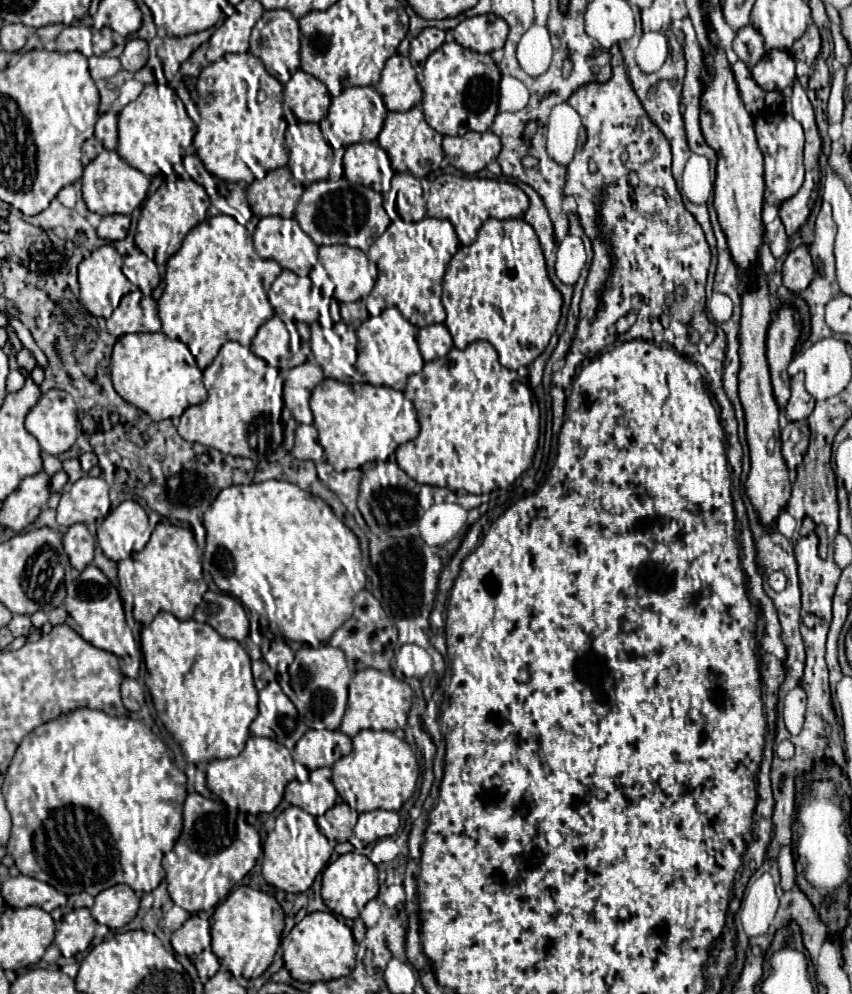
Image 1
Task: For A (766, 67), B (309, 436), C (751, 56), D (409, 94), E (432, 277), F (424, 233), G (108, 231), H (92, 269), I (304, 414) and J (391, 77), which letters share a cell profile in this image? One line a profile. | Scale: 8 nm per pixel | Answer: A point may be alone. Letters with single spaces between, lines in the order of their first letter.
A
B
C
D J
E F
G
H
I

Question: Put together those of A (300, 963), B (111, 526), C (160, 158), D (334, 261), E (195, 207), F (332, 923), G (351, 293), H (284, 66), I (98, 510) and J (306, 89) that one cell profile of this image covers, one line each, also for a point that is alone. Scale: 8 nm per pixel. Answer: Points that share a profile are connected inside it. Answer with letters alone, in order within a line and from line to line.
A F
B
C
D G
E
H
I
J

